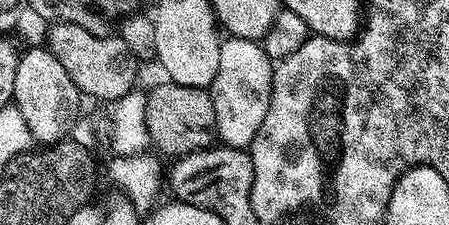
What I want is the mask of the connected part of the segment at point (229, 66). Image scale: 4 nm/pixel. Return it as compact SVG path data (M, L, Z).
M230 36L222 39L216 78L209 87L215 113L215 133L222 145L250 147L253 136L257 136L257 128L261 128L265 120L265 112L269 112L274 75L271 58L258 41Z

